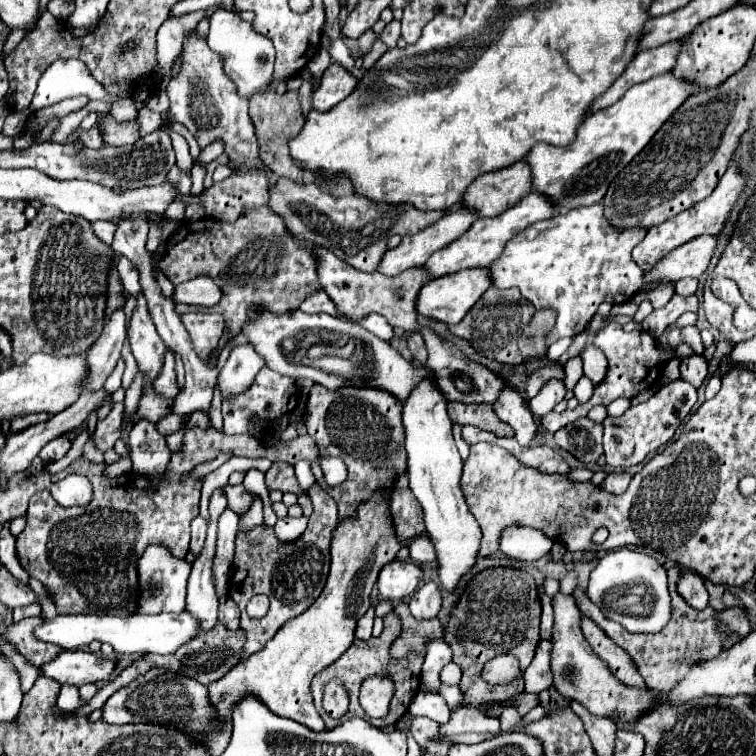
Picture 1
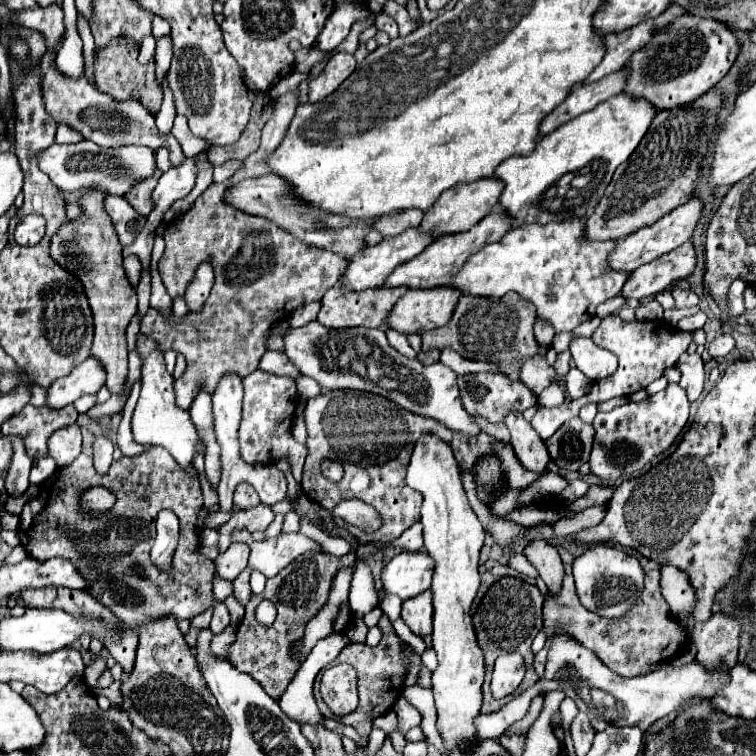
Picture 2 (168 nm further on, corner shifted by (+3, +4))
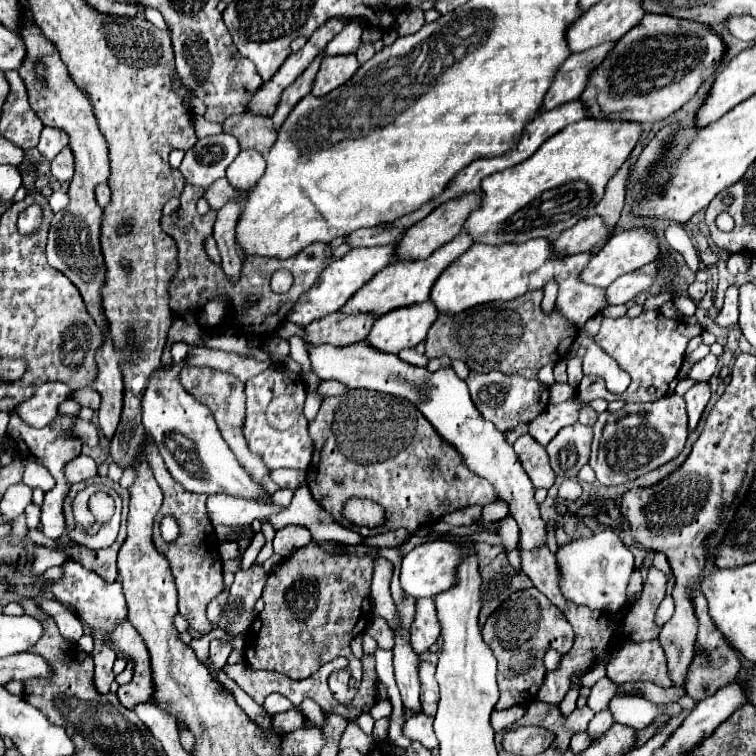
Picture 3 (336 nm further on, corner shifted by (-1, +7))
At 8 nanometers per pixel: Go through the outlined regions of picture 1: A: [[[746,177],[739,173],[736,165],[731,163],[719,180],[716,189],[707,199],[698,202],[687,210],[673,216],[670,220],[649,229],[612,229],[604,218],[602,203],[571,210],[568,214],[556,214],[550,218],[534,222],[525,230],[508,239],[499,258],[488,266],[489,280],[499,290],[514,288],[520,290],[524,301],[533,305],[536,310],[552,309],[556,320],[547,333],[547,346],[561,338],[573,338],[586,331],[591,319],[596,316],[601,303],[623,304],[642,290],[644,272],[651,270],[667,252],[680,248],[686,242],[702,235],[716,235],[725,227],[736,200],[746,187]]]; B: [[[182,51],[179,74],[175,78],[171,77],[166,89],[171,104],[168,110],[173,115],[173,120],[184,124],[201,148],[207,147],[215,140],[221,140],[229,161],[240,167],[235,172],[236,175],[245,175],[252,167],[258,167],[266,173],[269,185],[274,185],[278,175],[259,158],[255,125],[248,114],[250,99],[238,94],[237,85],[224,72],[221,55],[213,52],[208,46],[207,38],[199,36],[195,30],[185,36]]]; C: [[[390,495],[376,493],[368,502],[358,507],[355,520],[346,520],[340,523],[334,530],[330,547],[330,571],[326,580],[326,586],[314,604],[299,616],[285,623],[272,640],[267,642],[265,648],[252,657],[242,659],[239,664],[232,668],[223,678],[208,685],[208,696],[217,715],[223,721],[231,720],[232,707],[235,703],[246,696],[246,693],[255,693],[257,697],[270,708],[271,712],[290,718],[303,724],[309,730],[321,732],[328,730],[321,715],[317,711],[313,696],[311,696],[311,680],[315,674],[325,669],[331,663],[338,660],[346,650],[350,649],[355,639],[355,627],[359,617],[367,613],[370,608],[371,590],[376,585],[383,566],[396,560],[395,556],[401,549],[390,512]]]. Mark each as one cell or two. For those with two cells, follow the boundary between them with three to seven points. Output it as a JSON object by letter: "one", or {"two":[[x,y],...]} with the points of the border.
{"A":{"two":[[647,229],[641,241],[631,251],[632,259],[644,271]]},"B":"one","C":"one"}

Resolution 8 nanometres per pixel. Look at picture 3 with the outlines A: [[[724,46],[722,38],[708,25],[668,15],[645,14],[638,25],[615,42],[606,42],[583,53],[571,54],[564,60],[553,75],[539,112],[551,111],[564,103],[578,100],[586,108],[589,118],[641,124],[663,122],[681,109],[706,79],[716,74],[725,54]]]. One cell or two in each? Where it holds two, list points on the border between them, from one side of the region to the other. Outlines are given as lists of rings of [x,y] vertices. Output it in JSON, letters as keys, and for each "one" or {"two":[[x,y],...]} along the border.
{"A":{"two":[[615,42],[599,63],[587,73],[585,87],[579,93],[578,99]]}}

